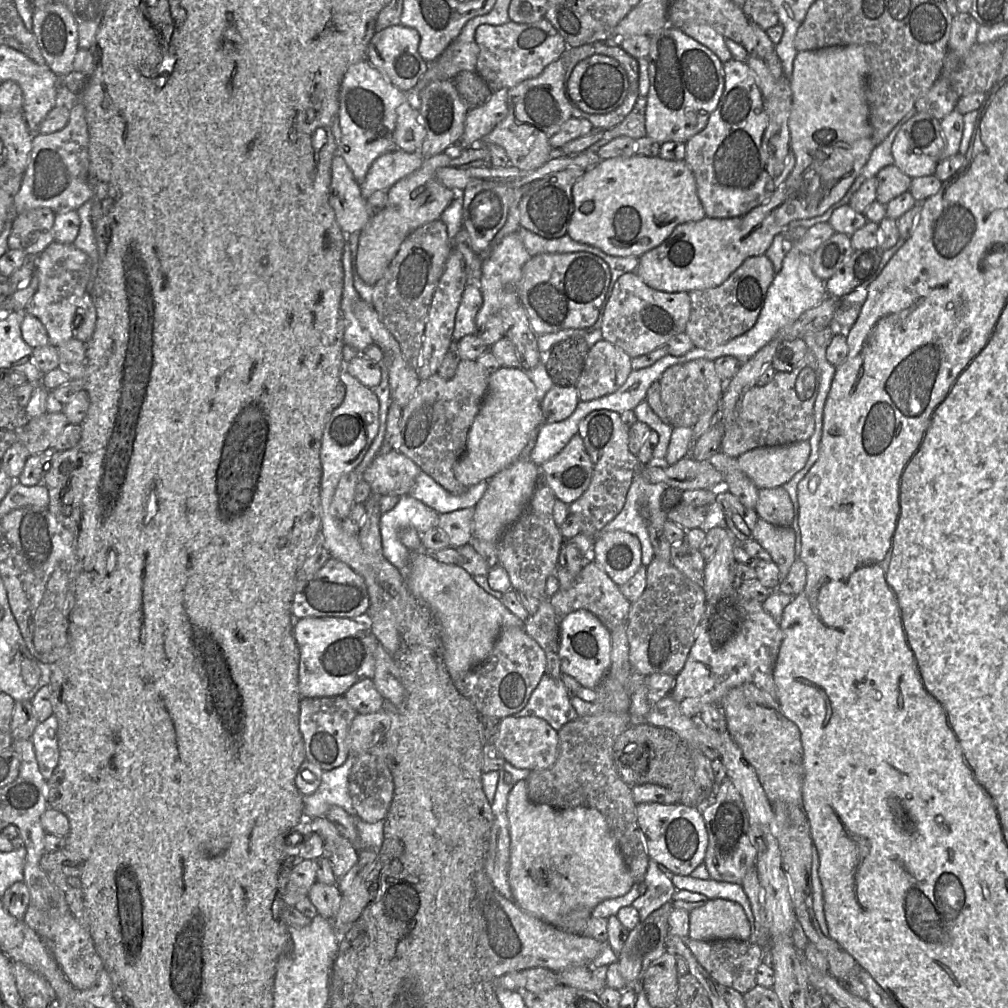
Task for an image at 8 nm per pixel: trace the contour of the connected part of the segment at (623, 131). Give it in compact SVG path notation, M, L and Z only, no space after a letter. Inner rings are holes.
M639 95L632 111L626 118L614 128L606 130L602 139L584 152L597 153L602 146L621 136L629 136L635 140L647 136L645 127L646 102L647 97Z

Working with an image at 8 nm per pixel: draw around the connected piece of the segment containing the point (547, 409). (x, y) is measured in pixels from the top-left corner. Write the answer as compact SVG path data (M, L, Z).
M554 385L542 399L542 411L546 422L559 422L569 417L580 401L575 386Z

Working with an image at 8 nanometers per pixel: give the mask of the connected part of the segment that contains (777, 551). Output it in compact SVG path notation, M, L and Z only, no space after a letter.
M759 517L753 531L756 540L770 555L779 568L779 579L783 581L793 564L796 536L791 526L779 526Z

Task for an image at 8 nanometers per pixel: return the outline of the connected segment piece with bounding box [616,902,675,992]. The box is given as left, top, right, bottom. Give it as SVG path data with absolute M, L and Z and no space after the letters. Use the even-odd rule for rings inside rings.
M667 902L629 931L616 961L626 982L626 990L642 991L641 982L645 971L666 952L669 915L673 909L672 903Z

